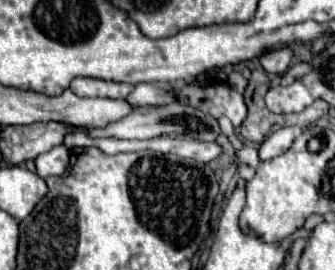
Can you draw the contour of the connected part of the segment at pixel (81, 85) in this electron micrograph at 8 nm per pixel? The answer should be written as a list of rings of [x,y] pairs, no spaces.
[[[75,78],[71,82],[71,90],[77,96],[91,96],[91,98],[125,98],[133,86],[131,84],[119,84],[119,82],[107,82],[97,78]]]

